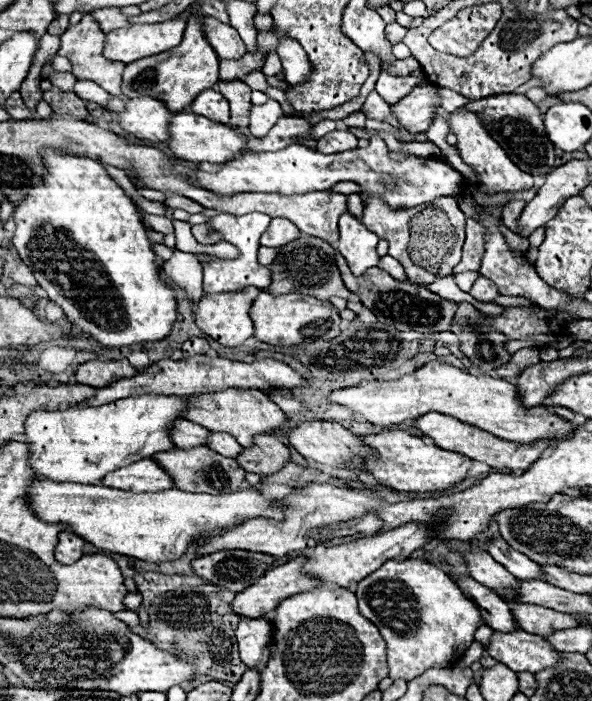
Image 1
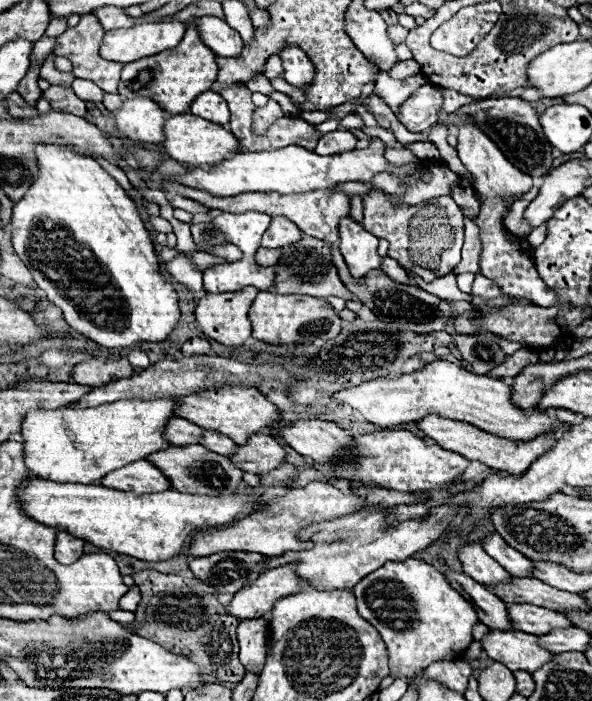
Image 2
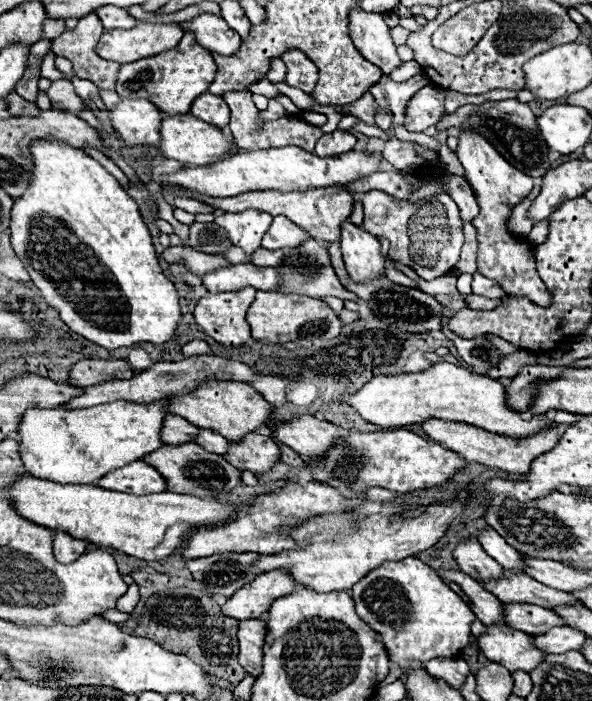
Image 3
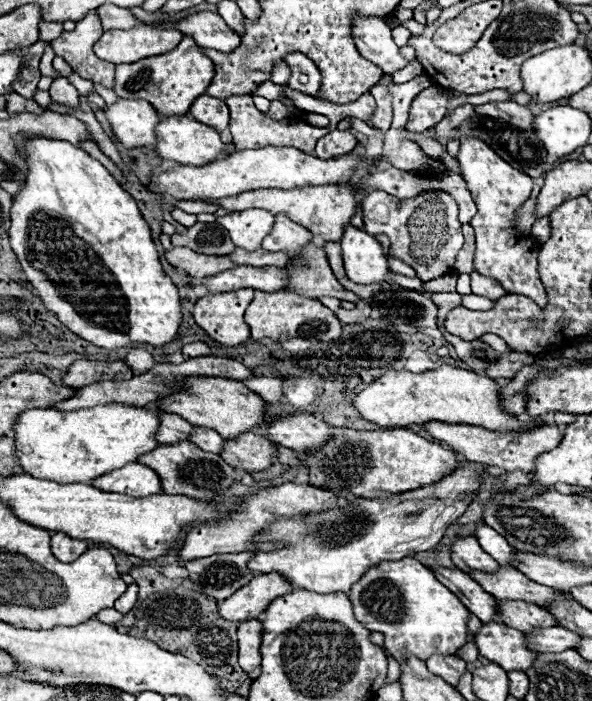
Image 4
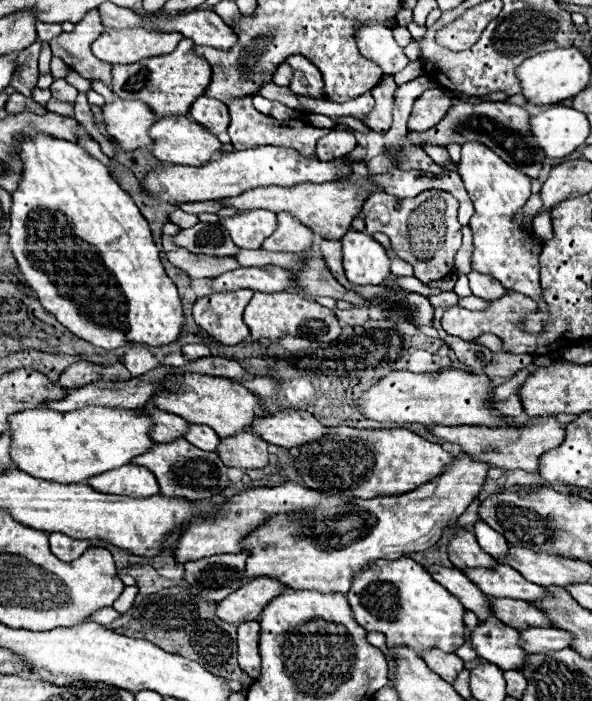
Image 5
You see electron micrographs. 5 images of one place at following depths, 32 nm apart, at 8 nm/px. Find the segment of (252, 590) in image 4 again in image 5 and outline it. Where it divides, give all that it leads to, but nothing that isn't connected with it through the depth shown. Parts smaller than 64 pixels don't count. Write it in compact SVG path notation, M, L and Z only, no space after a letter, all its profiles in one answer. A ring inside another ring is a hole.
M270 576L254 578L246 586L232 592L222 602L218 602L216 614L218 618L224 618L226 622L232 622L232 624L258 620L264 606L268 606L272 598L280 596L286 590L288 588L280 584L280 580L276 578L270 578Z

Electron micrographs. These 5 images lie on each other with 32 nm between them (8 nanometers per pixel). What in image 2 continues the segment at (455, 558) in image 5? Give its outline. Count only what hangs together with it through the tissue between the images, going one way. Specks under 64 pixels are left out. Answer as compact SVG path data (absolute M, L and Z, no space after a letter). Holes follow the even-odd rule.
M468 544L458 550L464 572L484 586L496 586L500 582L512 582L512 576L490 558L480 544Z

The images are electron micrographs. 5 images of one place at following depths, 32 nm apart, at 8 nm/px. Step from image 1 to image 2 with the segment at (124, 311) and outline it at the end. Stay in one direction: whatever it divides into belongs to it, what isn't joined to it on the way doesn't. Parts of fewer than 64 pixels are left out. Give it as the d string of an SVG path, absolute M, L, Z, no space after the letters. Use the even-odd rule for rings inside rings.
M48 144L38 146L36 156L40 178L14 206L12 246L30 268L38 288L46 292L52 304L62 308L64 320L76 332L100 346L124 348L136 342L164 342L180 318L178 296L172 284L160 274L154 244L138 214L136 202L90 156Z

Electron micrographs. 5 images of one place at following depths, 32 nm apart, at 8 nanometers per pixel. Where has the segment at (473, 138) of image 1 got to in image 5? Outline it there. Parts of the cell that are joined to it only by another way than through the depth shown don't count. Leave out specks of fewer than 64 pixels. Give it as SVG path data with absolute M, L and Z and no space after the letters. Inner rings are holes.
M480 142L462 144L458 172L476 208L476 214L470 218L470 228L474 232L472 268L480 274L496 278L506 290L520 292L534 298L538 304L544 304L542 286L538 280L538 254L542 242L538 240L538 236L522 228L520 212L530 198L530 178L520 170L508 166L498 154L494 154Z

